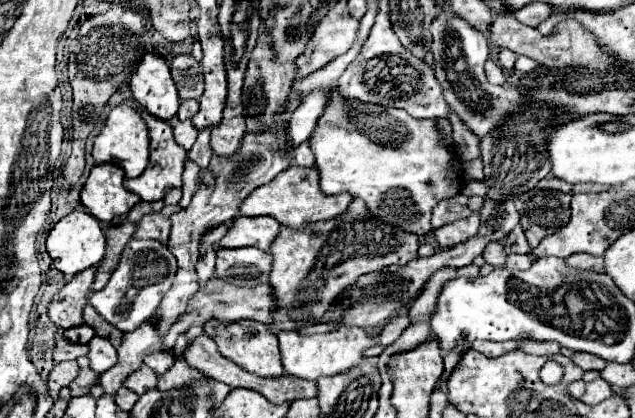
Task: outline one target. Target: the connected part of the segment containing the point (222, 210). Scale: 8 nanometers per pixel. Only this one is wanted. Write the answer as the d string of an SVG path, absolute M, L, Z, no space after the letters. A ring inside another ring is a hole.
M286 125L286 139L284 141L286 141L284 143L286 153L274 153L274 149L278 149L278 137L270 137L270 133L246 133L246 137L242 141L242 149L238 149L238 153L234 153L234 157L212 157L208 169L214 175L216 183L214 185L200 183L198 191L192 197L192 203L186 209L182 209L180 213L174 213L170 217L172 219L172 233L170 233L168 249L178 259L178 273L174 277L170 291L164 295L160 307L156 309L158 331L162 333L162 337L168 333L172 323L180 317L180 313L184 313L186 303L188 303L190 295L194 293L194 289L198 289L196 261L200 257L198 241L202 239L202 233L206 233L206 229L214 229L214 225L222 225L222 223L232 221L238 215L240 203L256 187L272 181L280 171L288 169L294 163L292 141L288 137L288 125Z

